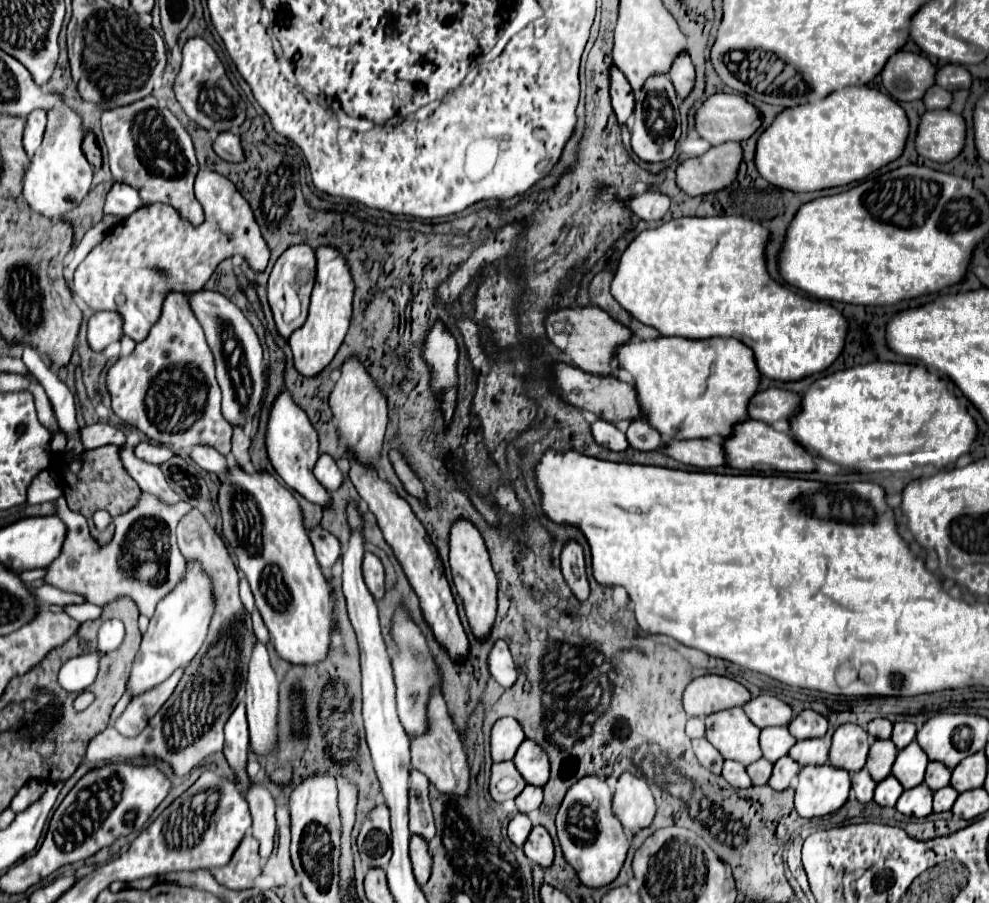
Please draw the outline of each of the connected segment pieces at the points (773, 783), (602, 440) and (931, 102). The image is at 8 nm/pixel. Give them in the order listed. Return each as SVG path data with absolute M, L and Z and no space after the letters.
M781 757L777 759L777 763L773 765L773 775L769 777L769 787L783 791L791 785L791 779L797 775L799 765L791 759L791 757Z
M597 419L591 423L591 435L599 445L603 445L611 451L625 451L629 447L625 433L621 429L617 429L613 423L603 421L603 419Z
M933 85L933 87L927 89L927 93L923 95L921 101L927 109L947 109L949 103L951 103L951 93L945 91L943 87Z

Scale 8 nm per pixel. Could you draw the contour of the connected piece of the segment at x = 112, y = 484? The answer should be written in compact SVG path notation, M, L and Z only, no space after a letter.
M103 445L103 447L97 447L97 449L85 451L85 455L81 455L81 471L77 475L73 475L73 471L69 471L67 463L59 461L57 465L53 465L53 469L55 469L57 477L59 477L61 489L65 493L69 509L75 511L75 513L81 513L89 521L91 535L101 545L105 545L105 543L109 543L109 539L113 539L115 525L111 523L105 531L97 531L93 527L93 523L91 523L93 511L95 509L105 509L113 517L117 517L117 515L123 515L125 511L133 509L137 505L137 499L141 497L141 491L139 491L137 483L133 479L129 479L129 475L125 475L125 469L123 469L117 453L119 453L117 445Z

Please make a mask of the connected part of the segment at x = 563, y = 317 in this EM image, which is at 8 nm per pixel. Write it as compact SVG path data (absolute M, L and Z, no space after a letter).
M581 307L579 309L557 309L547 313L545 321L545 335L547 339L567 357L571 363L587 373L595 375L607 375L607 365L613 359L613 351L617 345L625 343L631 337L631 331L617 323L615 319L609 319L609 315L599 307Z

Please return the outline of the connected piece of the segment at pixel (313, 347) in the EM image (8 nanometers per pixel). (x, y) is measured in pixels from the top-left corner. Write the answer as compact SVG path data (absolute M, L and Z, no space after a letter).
M319 247L317 255L317 277L311 293L309 317L303 327L293 331L289 337L289 347L293 353L293 365L301 375L319 375L335 357L343 343L343 337L351 319L351 299L353 299L353 279L345 259L333 247Z

